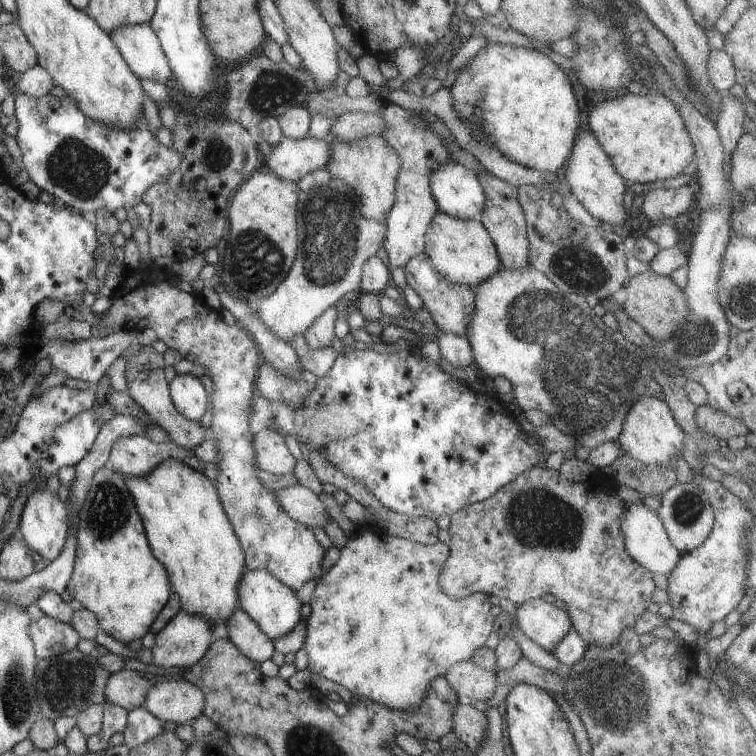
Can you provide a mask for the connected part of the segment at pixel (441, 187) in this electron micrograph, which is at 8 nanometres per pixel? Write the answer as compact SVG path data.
M446 162L430 174L430 190L440 211L462 220L477 219L484 210L484 189L474 170Z

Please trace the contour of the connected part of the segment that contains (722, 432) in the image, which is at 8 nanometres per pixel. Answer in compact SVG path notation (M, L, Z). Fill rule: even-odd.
M702 405L696 409L696 422L702 430L717 439L728 440L732 436L745 436L749 430L746 424L737 418L732 418L719 410L714 410L710 405Z

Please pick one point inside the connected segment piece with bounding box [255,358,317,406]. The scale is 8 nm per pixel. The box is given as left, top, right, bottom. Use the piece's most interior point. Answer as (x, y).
(274, 386)

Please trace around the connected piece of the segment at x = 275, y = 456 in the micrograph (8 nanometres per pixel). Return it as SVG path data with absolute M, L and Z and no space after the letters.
M263 429L254 434L252 444L254 444L256 466L261 471L278 476L294 472L296 458L292 456L290 448L279 432Z

